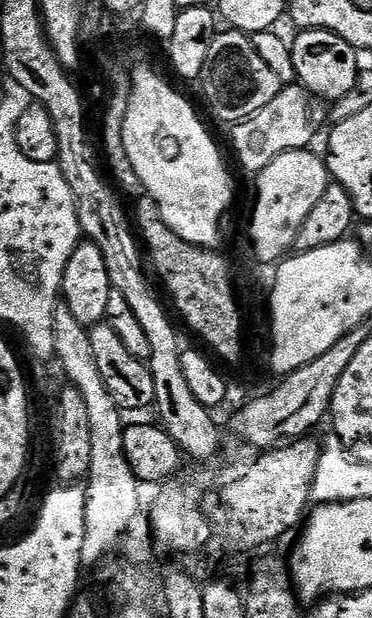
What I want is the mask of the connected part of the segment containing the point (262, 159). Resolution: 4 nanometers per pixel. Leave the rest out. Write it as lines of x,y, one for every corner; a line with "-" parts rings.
301,85
283,86
281,93
276,97
272,97
272,102
264,105
264,109
260,109
260,113
256,113
252,117
243,119
241,123
233,124
230,135
230,143
234,146
234,155
238,158
238,163
246,171
257,173
266,168
270,162
276,157
280,157
280,153
285,151
305,151
311,146
310,142
318,135
318,130
328,123
328,107
323,100
313,96
305,87

